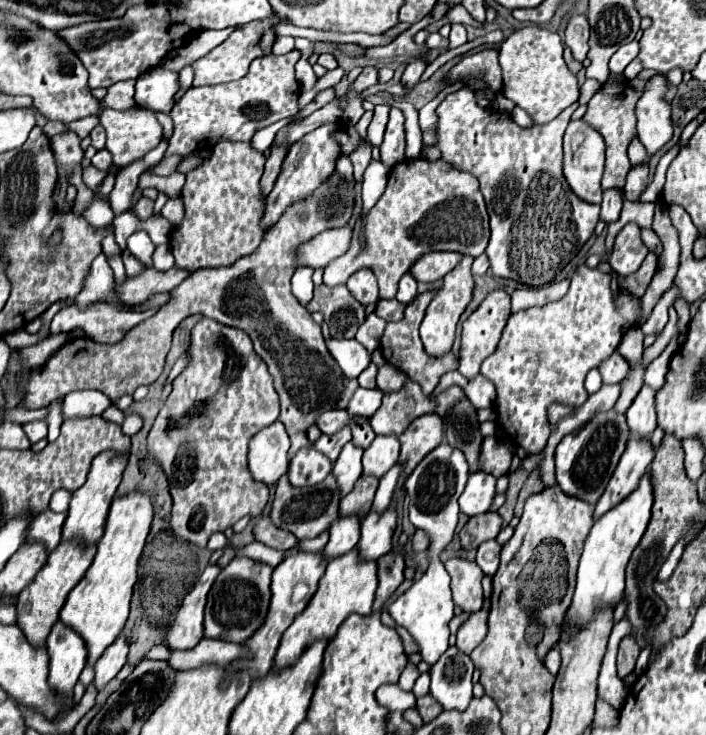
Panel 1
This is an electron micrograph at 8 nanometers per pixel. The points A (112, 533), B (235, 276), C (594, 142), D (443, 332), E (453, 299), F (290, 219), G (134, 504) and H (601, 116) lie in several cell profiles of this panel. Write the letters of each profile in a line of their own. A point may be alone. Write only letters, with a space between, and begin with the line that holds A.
A G
B F
C
D E
H

